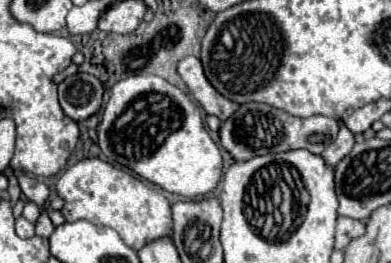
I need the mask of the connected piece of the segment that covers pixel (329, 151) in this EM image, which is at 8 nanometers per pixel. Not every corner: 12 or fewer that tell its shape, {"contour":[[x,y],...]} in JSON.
{"contour":[[338,119],[340,133],[324,149],[328,165],[336,165],[354,147],[354,133]]}

